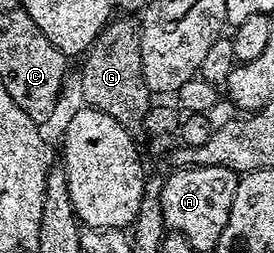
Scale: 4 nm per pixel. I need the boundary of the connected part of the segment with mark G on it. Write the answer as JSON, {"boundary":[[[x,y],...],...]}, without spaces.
{"boundary":[[[114,18],[97,38],[85,61],[81,67],[84,102],[96,111],[107,113],[107,117],[115,117],[119,125],[130,129],[140,128],[151,106],[151,92],[143,77],[141,33],[138,24],[134,20],[132,23],[129,19]]]}

